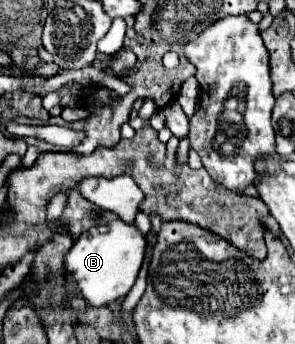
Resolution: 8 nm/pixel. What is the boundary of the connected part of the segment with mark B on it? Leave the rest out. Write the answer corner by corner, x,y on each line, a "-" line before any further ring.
113,220
105,226
93,226
81,238
75,240
73,248
65,254
65,290
69,296
81,294
85,304
101,308
123,298
139,274
145,250
145,236
127,222

